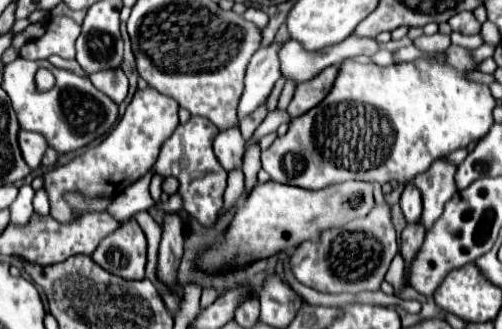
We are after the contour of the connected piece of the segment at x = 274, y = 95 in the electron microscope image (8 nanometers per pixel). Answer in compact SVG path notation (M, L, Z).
M281 77L276 82L270 96L267 99L267 110L268 110L268 112L271 112L274 109L276 109L280 93L282 92L282 89L283 89L283 86L285 83L286 83L286 79L284 77Z

